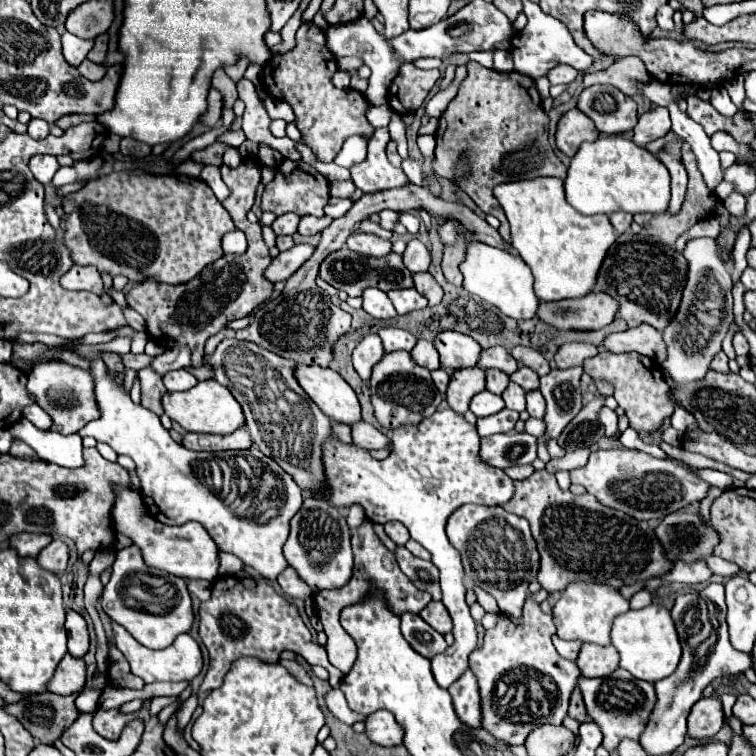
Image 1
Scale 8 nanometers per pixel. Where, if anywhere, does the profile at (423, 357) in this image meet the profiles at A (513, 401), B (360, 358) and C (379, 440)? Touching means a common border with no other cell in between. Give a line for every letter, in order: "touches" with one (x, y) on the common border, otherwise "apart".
A: apart
B: apart
C: apart

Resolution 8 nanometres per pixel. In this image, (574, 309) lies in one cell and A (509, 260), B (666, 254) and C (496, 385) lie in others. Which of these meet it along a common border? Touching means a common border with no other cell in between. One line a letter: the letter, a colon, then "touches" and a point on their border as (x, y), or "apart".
A: touches (536, 308)
B: touches (609, 296)
C: apart

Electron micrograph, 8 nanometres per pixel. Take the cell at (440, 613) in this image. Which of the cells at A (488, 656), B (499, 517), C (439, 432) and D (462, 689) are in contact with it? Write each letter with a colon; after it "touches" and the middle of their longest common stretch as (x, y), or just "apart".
A: apart
B: apart
C: touches (448, 613)
D: apart

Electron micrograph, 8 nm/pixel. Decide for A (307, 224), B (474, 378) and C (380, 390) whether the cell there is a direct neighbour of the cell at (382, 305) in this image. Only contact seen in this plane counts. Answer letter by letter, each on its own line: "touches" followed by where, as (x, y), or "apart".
A: apart
B: apart
C: apart

